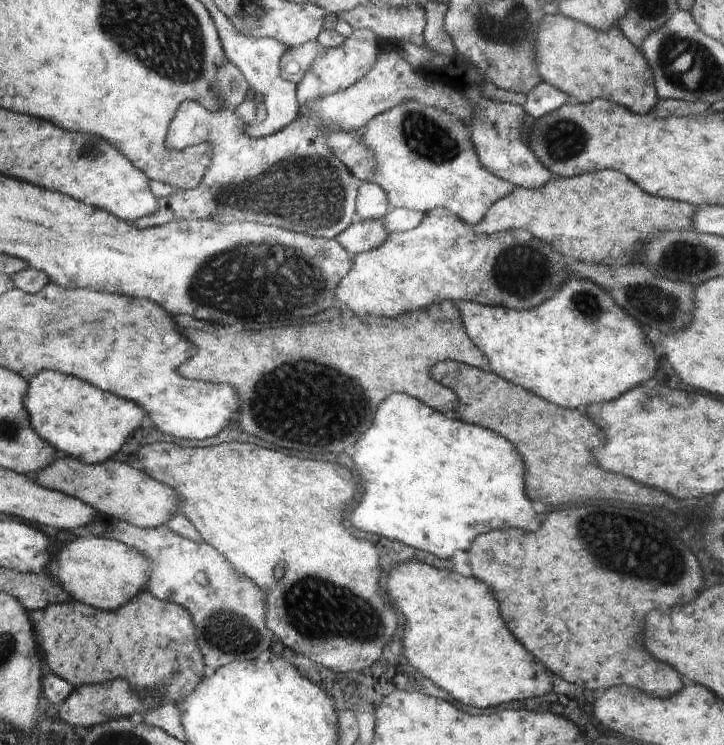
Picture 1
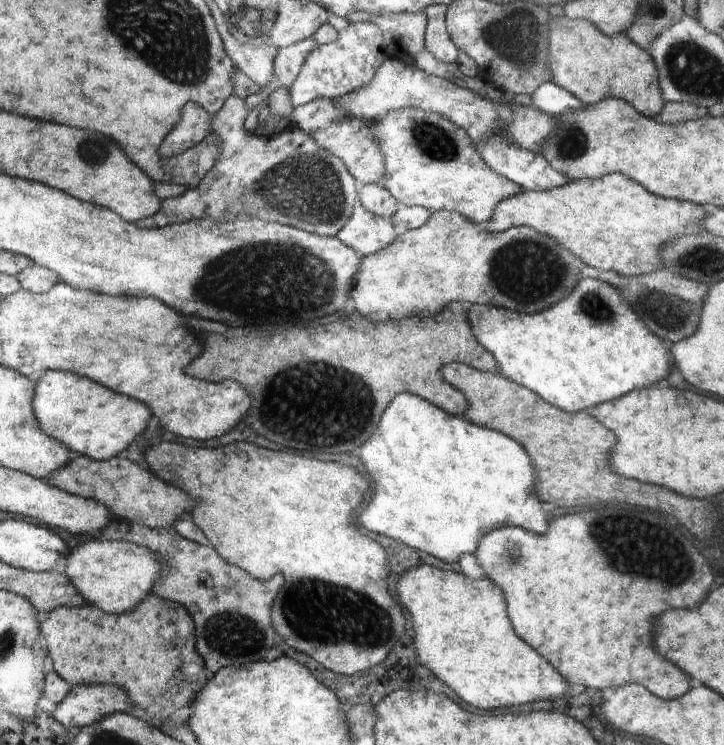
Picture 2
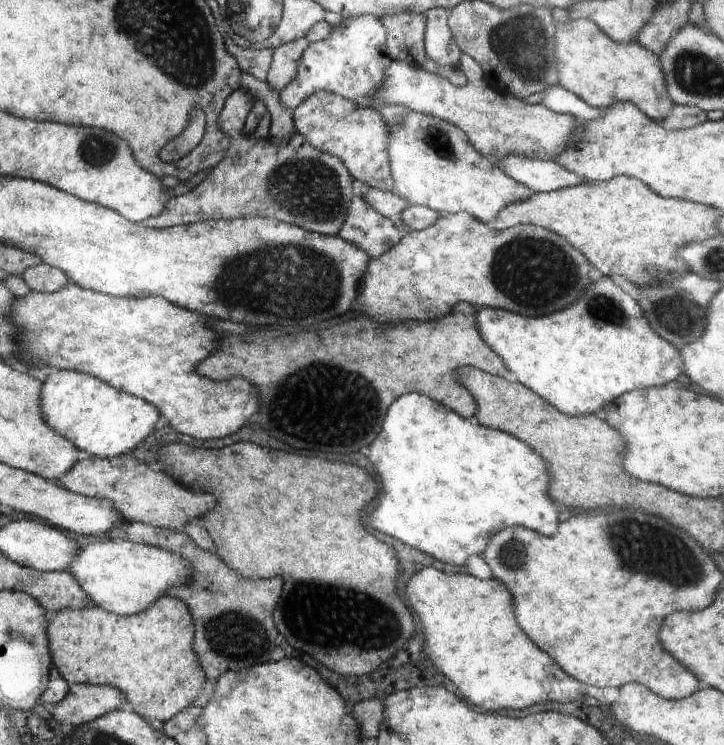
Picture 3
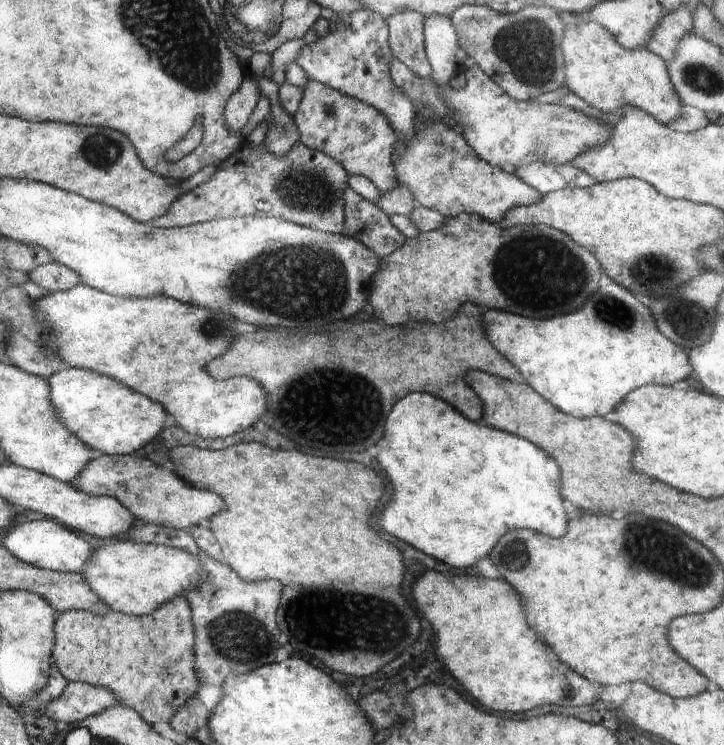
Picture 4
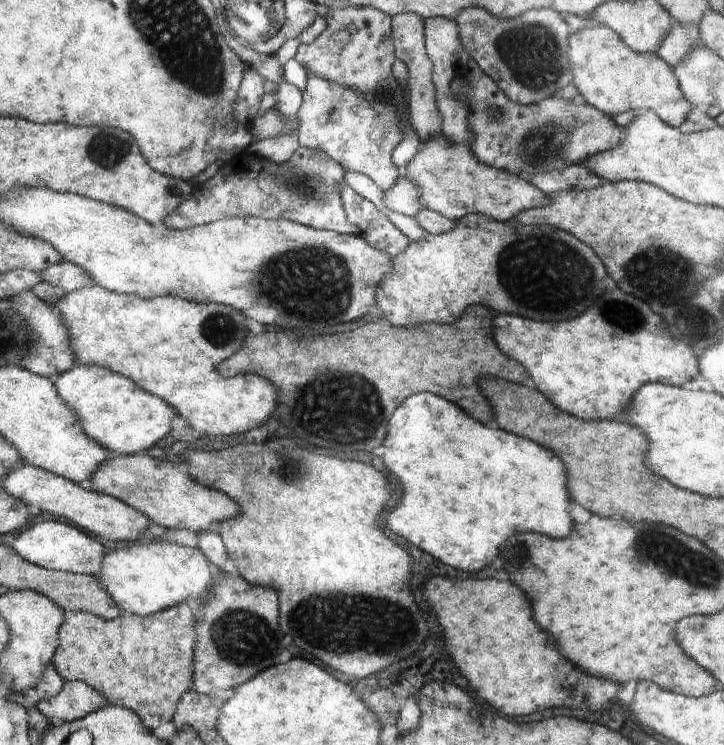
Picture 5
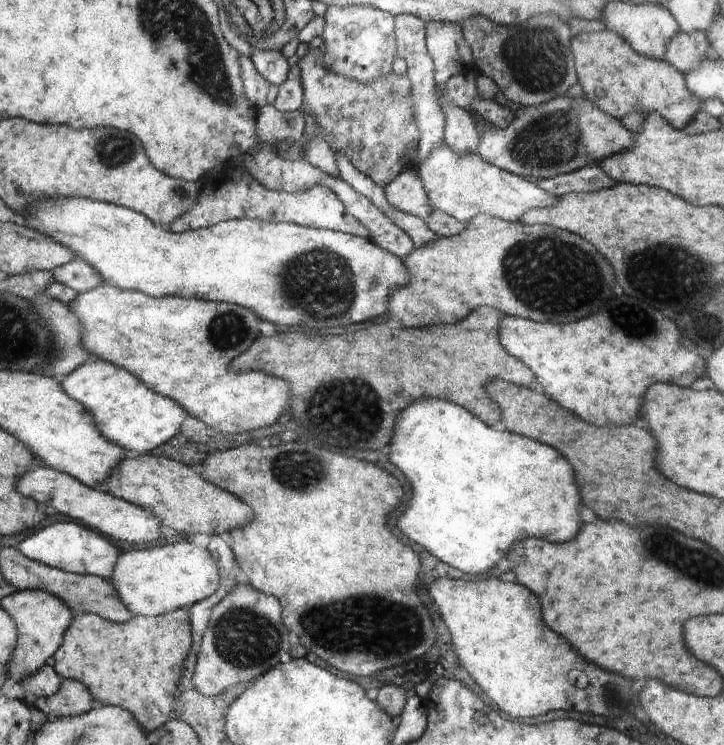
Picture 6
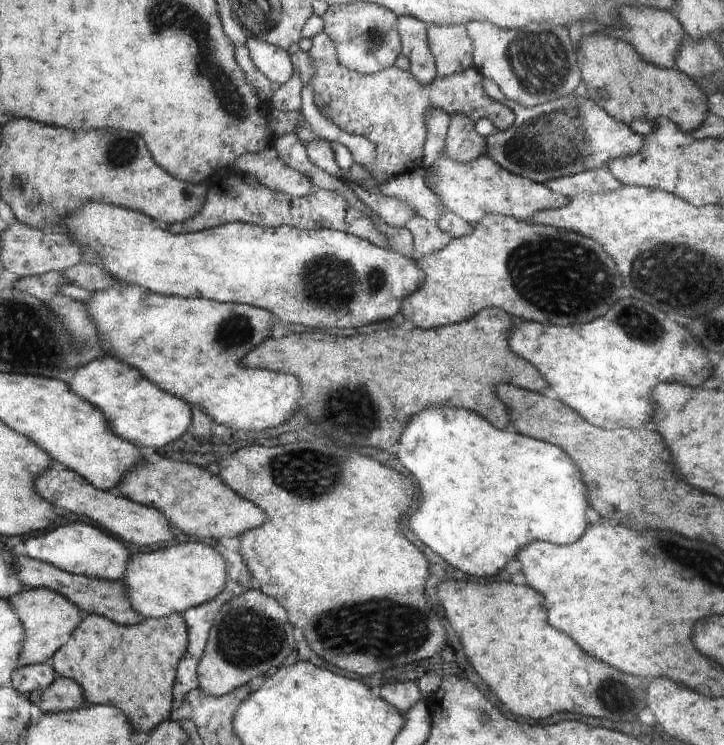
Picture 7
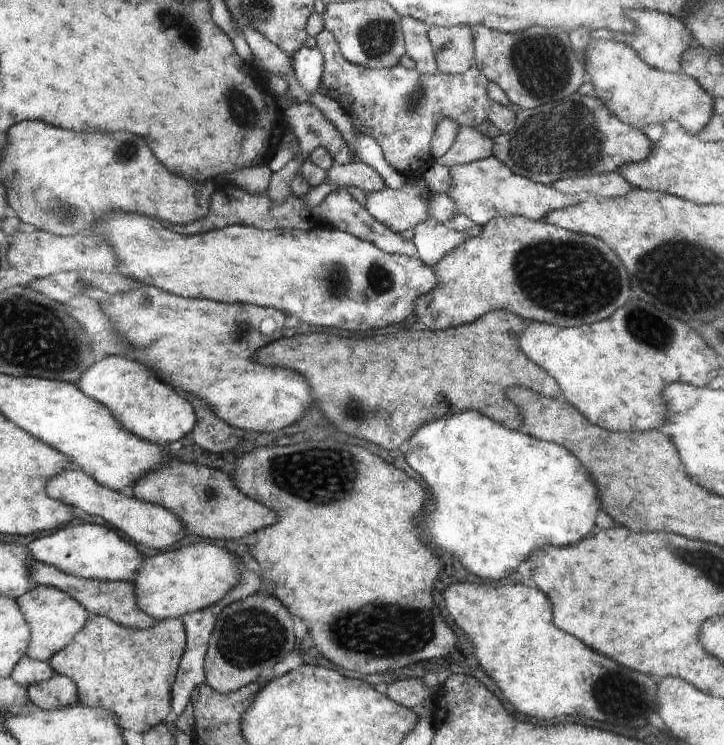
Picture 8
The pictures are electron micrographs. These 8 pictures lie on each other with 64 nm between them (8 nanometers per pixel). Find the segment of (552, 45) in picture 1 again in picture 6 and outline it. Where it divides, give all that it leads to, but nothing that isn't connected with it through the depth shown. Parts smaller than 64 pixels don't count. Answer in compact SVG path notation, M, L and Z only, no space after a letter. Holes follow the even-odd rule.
M605 29L590 34L580 33L572 38L571 43L575 70L579 75L577 83L582 86L584 99L595 103L612 118L621 120L634 112L644 115L658 113L682 131L696 114L702 114L703 105L688 92L683 73L671 63L632 50L631 44L616 32Z

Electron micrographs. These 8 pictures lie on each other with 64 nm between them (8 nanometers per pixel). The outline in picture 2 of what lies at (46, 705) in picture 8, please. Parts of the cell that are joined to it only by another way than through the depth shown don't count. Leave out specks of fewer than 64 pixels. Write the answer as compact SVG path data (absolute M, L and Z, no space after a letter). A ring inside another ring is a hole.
M71 685L70 692L57 704L53 716L66 728L82 728L114 713L131 713L134 708L127 691L121 686Z

